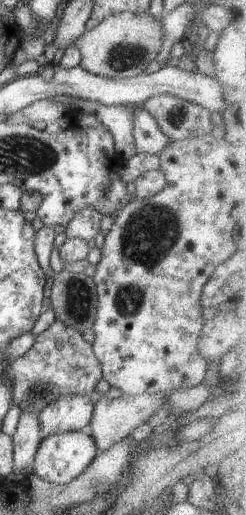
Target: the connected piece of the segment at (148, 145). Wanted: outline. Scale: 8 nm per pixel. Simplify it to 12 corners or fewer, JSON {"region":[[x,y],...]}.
{"region":[[135,107],[135,153],[158,155],[169,139],[143,108]]}

